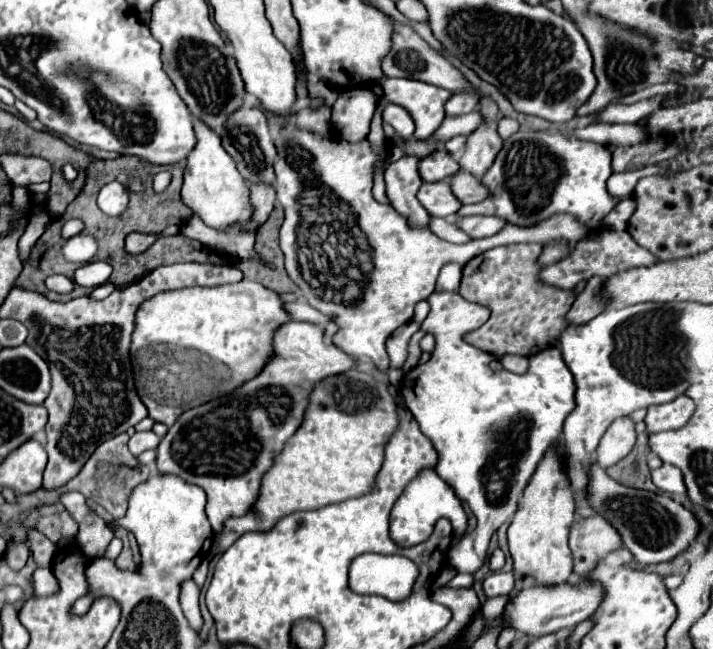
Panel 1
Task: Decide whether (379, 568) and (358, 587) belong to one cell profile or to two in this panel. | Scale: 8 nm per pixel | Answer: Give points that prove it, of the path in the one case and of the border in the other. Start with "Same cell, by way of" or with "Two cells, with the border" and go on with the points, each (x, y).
Same cell, by way of (368, 575)

